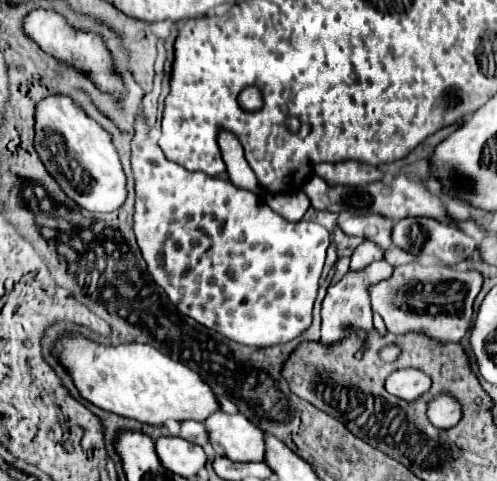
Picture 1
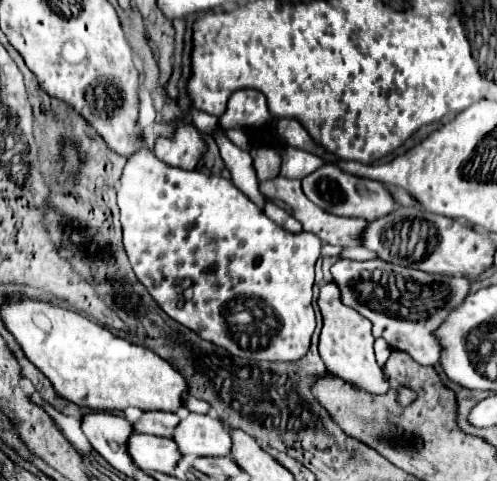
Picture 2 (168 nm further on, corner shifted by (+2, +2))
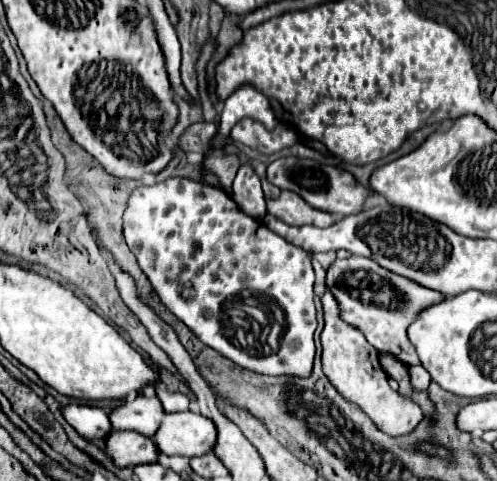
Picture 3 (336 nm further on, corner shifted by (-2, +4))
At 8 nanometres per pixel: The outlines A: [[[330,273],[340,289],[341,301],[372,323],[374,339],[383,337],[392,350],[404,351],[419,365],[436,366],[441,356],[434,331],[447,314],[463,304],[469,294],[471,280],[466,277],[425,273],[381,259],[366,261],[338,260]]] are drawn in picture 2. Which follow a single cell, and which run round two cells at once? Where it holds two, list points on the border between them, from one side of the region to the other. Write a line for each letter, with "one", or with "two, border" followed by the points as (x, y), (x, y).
A: one

